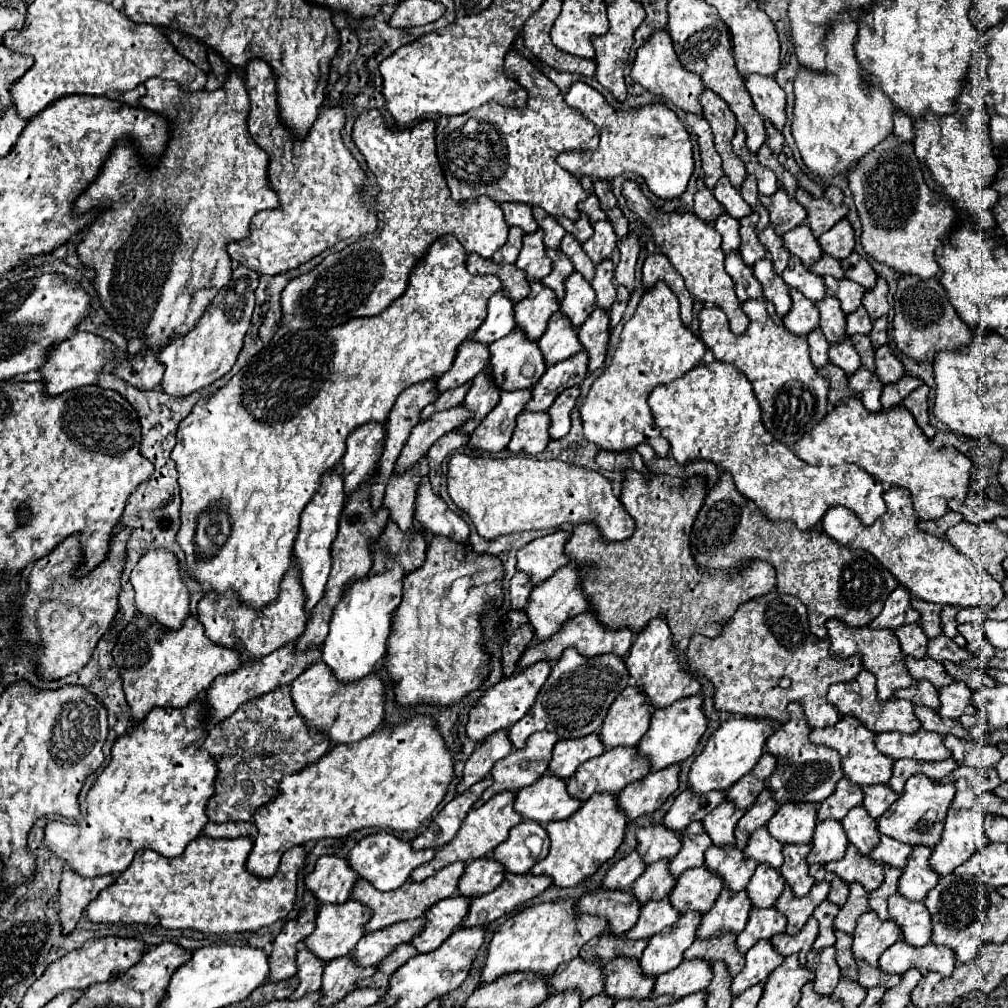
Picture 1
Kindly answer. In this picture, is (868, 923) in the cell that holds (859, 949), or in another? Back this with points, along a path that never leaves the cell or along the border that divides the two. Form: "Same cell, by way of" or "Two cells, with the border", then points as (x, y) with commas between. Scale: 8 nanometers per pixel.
Same cell, by way of (869, 936)

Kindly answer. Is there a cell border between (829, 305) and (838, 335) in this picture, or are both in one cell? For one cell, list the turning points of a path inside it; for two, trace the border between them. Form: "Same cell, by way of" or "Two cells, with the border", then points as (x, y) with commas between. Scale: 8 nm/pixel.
Same cell, by way of (833, 320)

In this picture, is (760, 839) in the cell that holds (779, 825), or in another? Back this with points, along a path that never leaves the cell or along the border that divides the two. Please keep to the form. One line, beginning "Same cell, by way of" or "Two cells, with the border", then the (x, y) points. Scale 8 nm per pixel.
Two cells, with the border (767, 826), (768, 831), (770, 831), (771, 833), (771, 836), (774, 837), (775, 840), (780, 841), (780, 843), (783, 843), (783, 846)

